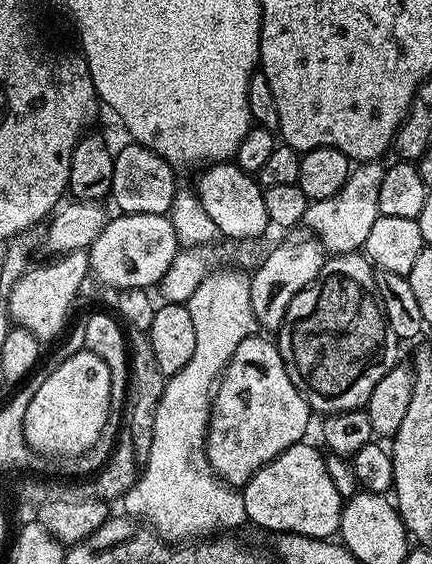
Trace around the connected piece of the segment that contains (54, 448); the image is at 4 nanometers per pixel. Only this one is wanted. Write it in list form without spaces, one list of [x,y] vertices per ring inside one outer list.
[[[77,349],[77,354],[64,358],[37,385],[26,408],[24,439],[33,451],[44,454],[85,453],[96,445],[106,424],[110,408],[110,368],[92,350]]]

